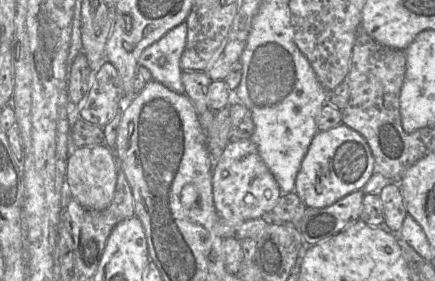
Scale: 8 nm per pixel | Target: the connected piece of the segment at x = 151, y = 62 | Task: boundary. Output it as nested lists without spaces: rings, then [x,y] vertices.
[[[186,22],[178,24],[146,47],[138,58],[138,64],[148,68],[154,80],[181,94],[186,94],[180,59],[186,45],[187,28]]]

